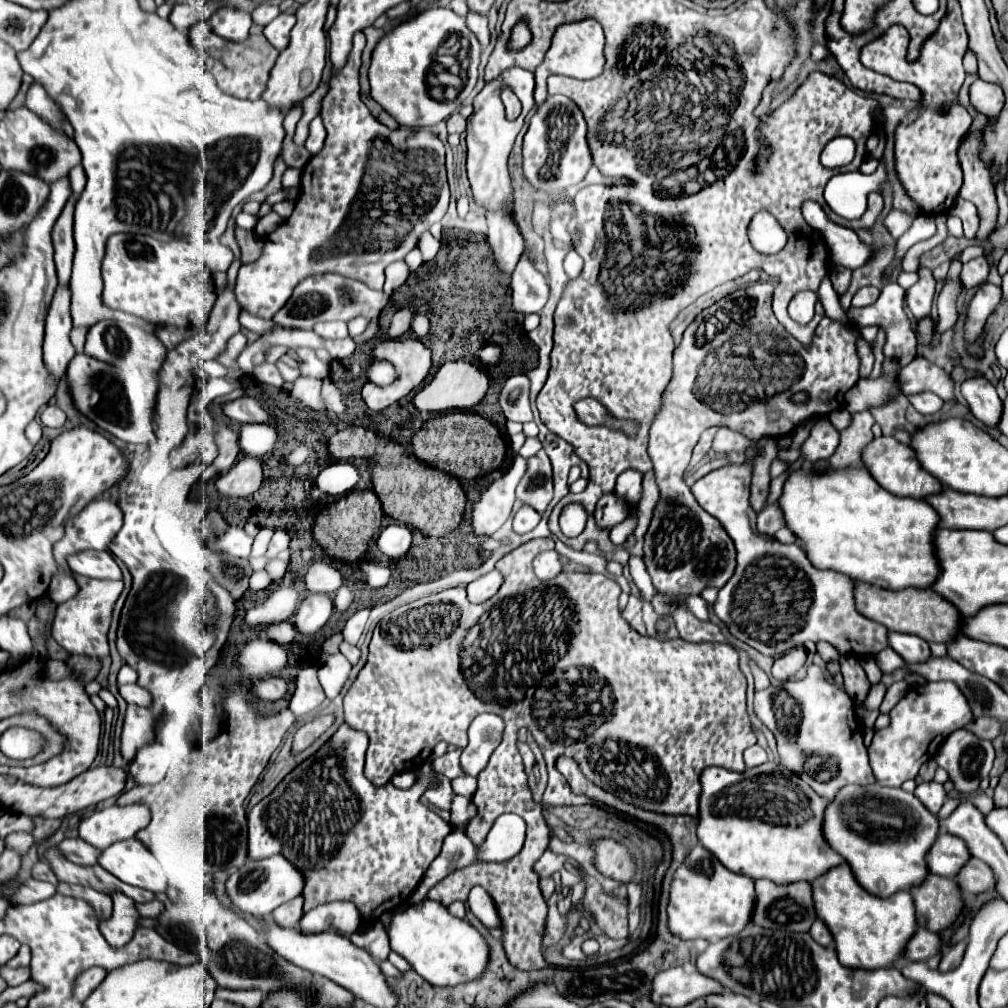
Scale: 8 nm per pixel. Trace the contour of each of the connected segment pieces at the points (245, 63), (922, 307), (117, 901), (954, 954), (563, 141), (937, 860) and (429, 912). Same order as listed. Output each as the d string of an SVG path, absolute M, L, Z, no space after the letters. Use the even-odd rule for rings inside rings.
M201 20L191 28L191 44L197 50L197 54L207 62L211 74L217 80L217 86L235 98L247 98L247 100L257 100L261 98L263 90L267 88L269 72L279 56L279 52L267 42L263 34L253 34L245 42L229 42L225 38L219 38L213 34L211 26Z
M919 268L919 280L907 290L907 308L913 312L915 318L927 318L931 314L935 298L935 278L931 270Z
M111 894L113 898L113 914L111 918L101 922L101 934L105 936L107 944L113 948L123 948L131 942L137 924L141 920L135 902L131 902L125 894Z
M959 942L957 946L953 946L939 962L939 972L949 972L949 970L955 970L959 964L961 964L961 958L963 958L963 952L965 952L965 946L967 942Z
M549 96L533 114L529 130L523 138L523 170L525 178L553 202L559 200L565 186L577 184L591 168L591 156L585 140L585 120L579 106L567 96ZM555 138L555 148L551 146Z
M945 830L939 832L933 848L927 854L929 872L945 878L957 878L967 860L971 860L971 854L967 854L967 844Z
M429 898L393 914L389 942L391 950L399 952L413 970L433 986L459 986L471 982L471 978L479 978L479 974L487 970L489 962L489 946L479 930L475 930L467 920L455 918L441 902Z

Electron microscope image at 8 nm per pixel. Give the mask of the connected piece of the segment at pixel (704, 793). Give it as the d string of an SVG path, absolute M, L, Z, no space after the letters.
M765 762L757 768L747 768L745 772L731 772L723 768L707 768L701 774L701 804L699 804L699 828L697 836L701 844L719 858L719 862L731 872L757 878L773 880L775 884L791 882L811 882L827 874L827 870L845 864L841 854L835 854L823 838L823 810L827 810L827 800L815 794L795 772L789 772L777 762Z

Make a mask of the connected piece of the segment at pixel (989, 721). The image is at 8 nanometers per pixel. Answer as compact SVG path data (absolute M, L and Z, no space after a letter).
M977 718L977 720L969 722L965 728L971 730L975 736L987 738L987 740L997 738L1001 734L1001 730L1003 730L1003 726L999 726L999 722L995 718Z

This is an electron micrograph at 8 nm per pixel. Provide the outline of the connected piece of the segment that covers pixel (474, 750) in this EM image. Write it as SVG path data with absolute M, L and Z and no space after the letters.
M479 714L469 726L469 746L461 754L461 768L477 778L503 738L505 724L497 714Z

